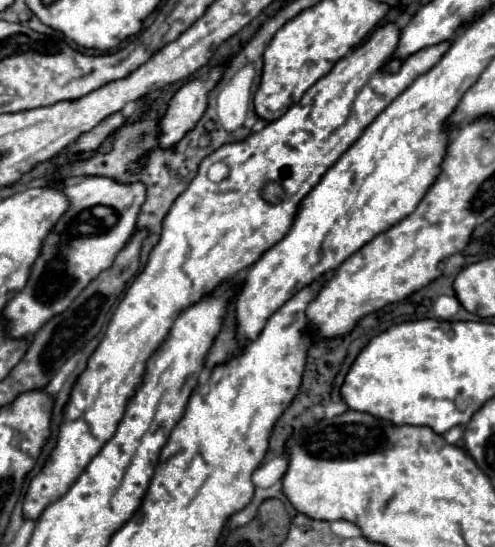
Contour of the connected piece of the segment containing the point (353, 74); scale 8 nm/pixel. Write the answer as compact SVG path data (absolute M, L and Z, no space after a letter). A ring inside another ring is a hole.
M388 22L380 26L362 46L336 62L330 74L308 88L304 98L282 118L266 124L264 130L242 142L220 146L202 160L192 186L176 198L168 218L164 218L158 246L118 304L100 346L88 358L88 366L70 394L58 444L42 472L32 478L24 498L24 518L36 520L50 502L72 486L84 466L98 454L100 446L112 438L120 418L124 418L130 398L142 384L146 362L170 334L176 316L198 302L202 294L214 292L220 284L252 266L268 248L278 244L292 228L300 202L314 190L328 168L332 168L362 136L364 128L420 74L428 72L452 44L444 40L426 46L402 60L398 72L388 72L386 66L396 58L398 40L398 24ZM218 160L230 166L230 176L214 184L208 180L206 170ZM268 182L278 182L284 188L284 198L278 204L270 204L262 198Z

